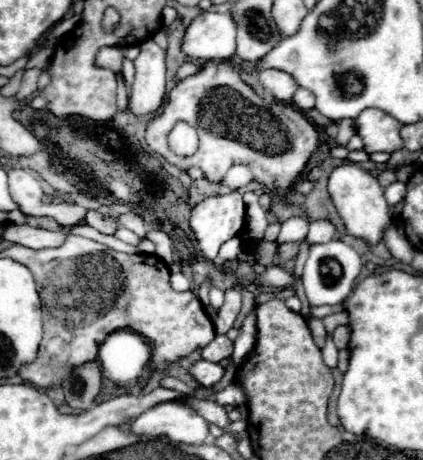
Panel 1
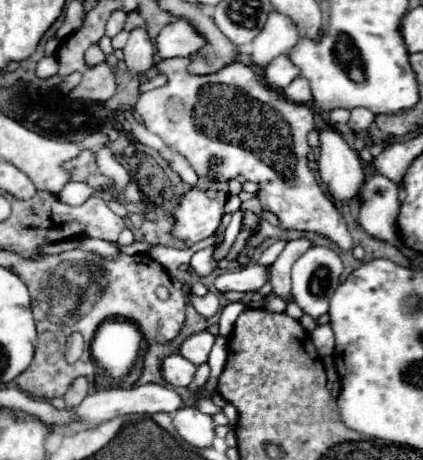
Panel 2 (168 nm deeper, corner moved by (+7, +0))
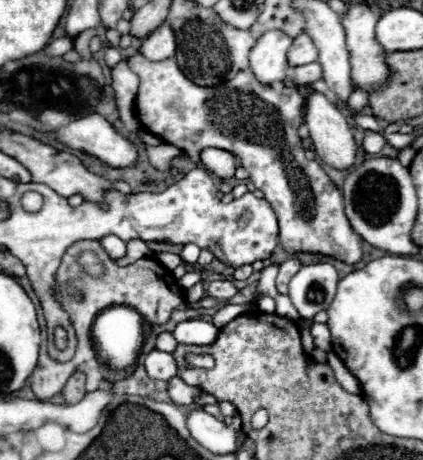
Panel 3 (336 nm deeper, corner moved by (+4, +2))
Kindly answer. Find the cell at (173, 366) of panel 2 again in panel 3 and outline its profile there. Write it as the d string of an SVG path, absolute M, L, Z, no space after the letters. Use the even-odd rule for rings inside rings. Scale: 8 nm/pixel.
M152 350L152 352L146 356L144 368L146 368L146 374L148 374L152 380L168 382L170 378L176 376L176 362L174 362L172 354L166 354L166 352L160 352L160 350Z

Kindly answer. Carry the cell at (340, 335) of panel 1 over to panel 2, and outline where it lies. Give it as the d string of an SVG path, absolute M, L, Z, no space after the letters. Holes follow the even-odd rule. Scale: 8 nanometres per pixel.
M329 324L317 326L311 332L311 340L313 340L319 356L329 356L329 354L335 352L335 336L333 336L333 330L331 330Z

